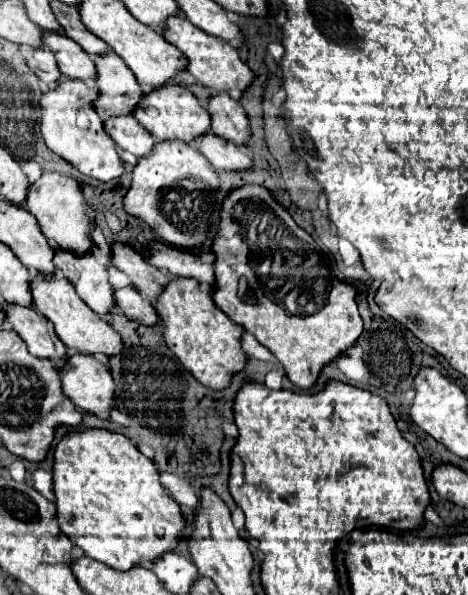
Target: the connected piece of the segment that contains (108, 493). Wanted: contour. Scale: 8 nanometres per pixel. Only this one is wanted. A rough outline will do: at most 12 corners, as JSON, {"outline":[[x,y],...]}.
{"outline":[[67,433],[57,521],[117,571],[185,537],[183,511],[125,435]]}

